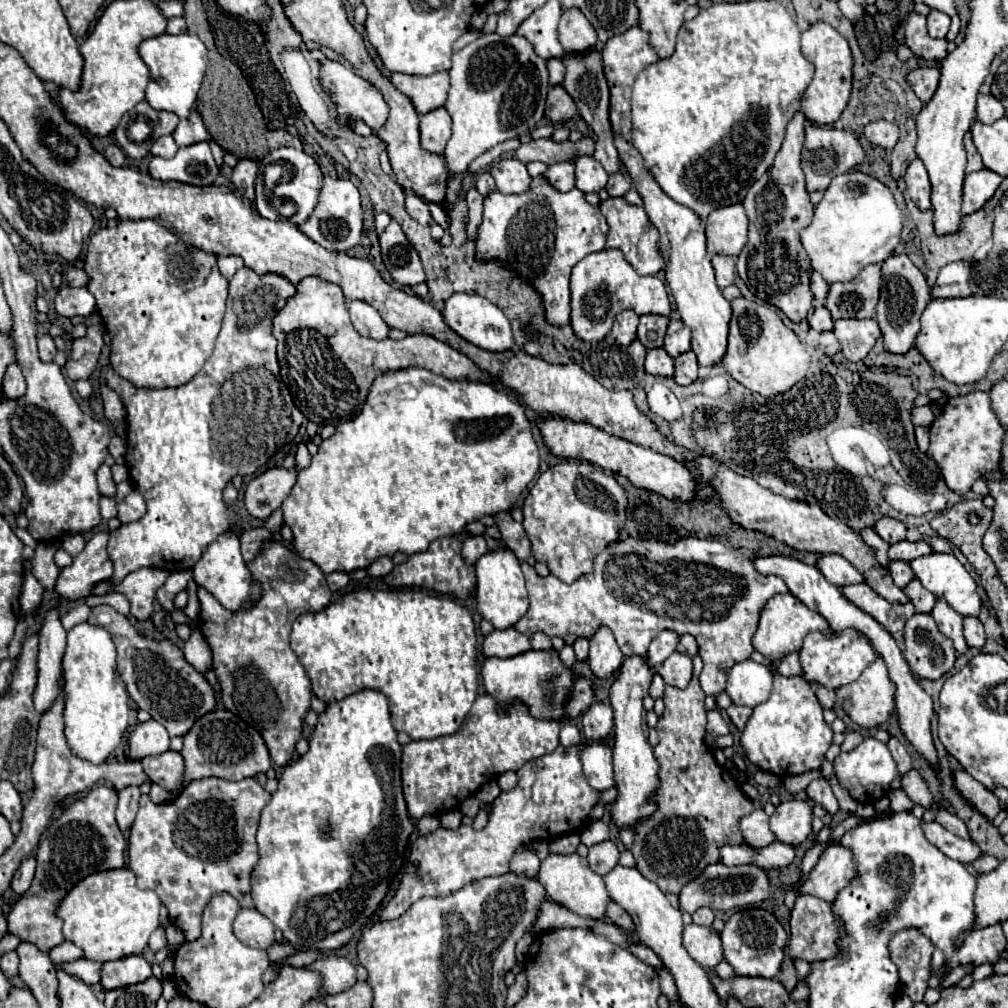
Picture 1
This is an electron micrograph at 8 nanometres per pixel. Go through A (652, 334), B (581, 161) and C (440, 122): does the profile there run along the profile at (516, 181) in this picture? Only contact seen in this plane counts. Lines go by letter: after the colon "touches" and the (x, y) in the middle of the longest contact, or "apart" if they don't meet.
A: apart
B: apart
C: apart

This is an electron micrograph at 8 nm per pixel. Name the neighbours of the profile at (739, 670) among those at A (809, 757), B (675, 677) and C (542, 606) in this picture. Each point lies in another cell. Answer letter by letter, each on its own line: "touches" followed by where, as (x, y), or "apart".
A: touches (769, 696)
B: apart
C: touches (730, 669)

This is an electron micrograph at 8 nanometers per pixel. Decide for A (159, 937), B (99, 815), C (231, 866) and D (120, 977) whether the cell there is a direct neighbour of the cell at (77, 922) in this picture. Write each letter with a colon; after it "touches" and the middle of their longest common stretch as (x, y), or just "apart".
A: touches (151, 934)
B: touches (71, 888)
C: touches (142, 887)
D: touches (121, 957)

